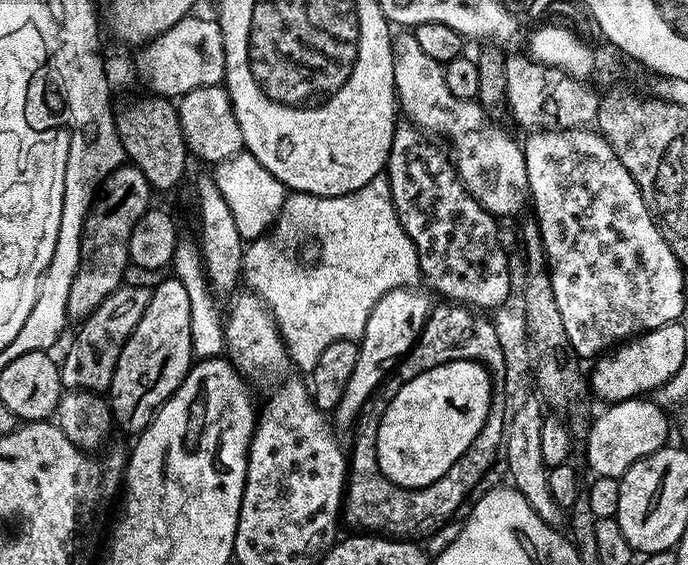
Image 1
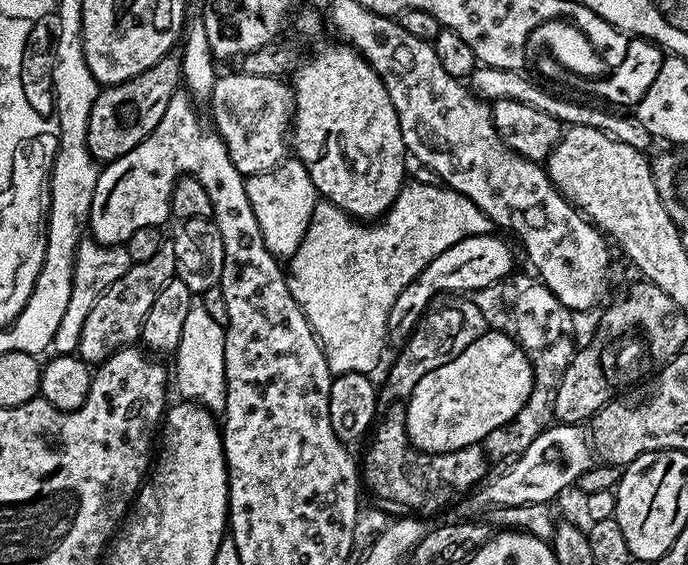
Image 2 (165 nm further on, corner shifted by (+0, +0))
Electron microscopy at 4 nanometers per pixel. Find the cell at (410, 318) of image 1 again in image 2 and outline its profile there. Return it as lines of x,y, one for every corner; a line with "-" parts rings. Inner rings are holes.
463,236
454,246
442,250
434,262
422,269
392,301
388,312
388,335
407,338
420,317
428,310
429,304
441,294
471,294
474,290
490,286
503,280
513,271
512,248
500,236

